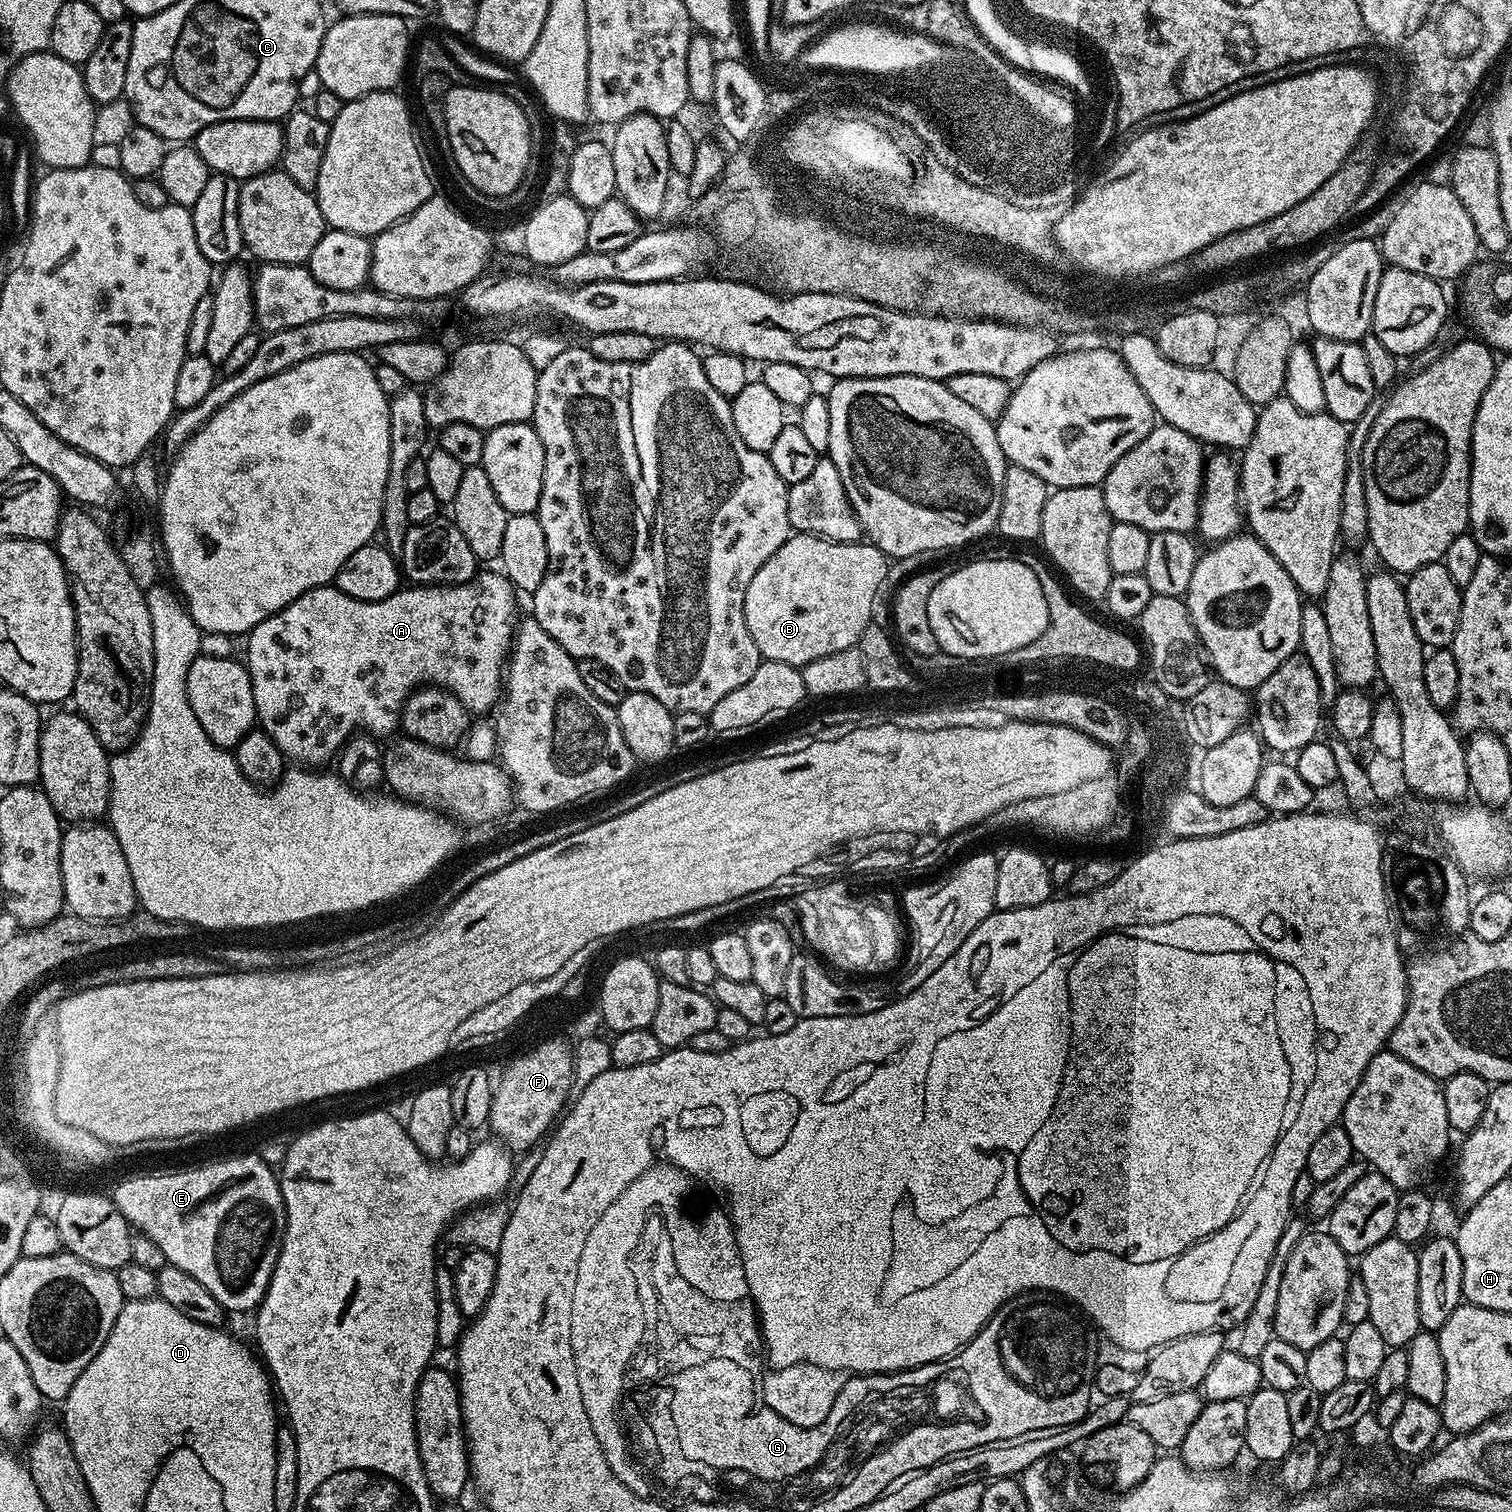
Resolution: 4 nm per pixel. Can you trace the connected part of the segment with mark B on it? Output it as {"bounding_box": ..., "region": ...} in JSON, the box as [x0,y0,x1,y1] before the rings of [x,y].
{"bounding_box":[746,536,889,669],"region":[[[789,536],[785,544],[762,566],[762,570],[754,574],[746,590],[746,630],[750,630],[750,638],[754,638],[754,646],[758,646],[761,657],[786,662],[801,669],[818,658],[826,658],[826,654],[838,654],[838,650],[857,647],[862,630],[873,623],[872,607],[888,576],[888,564],[889,557],[870,542],[843,544],[823,540],[820,536]]]}

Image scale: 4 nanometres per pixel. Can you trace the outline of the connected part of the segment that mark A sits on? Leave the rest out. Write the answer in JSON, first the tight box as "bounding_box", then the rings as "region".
{"bounding_box":[246,571,518,770],"region":[[[496,571],[497,573],[483,572],[473,576],[465,584],[404,586],[394,594],[390,594],[390,598],[378,602],[355,600],[347,596],[345,592],[339,592],[335,586],[315,588],[302,594],[294,602],[290,602],[290,606],[286,606],[281,612],[276,612],[258,626],[254,626],[246,636],[246,641],[248,640],[246,665],[253,682],[256,719],[259,727],[263,728],[266,734],[270,734],[270,738],[274,738],[274,746],[278,746],[278,750],[282,750],[285,761],[296,766],[307,766],[309,769],[316,770],[327,765],[324,763],[333,755],[332,760],[357,730],[372,738],[388,735],[391,737],[393,735],[391,732],[400,728],[400,712],[404,708],[406,698],[421,686],[435,686],[453,692],[462,702],[464,711],[469,714],[488,711],[491,713],[502,699],[502,681],[506,676],[506,665],[516,638],[518,627],[516,599],[518,599],[518,593],[508,581],[507,576],[499,571]]]}

